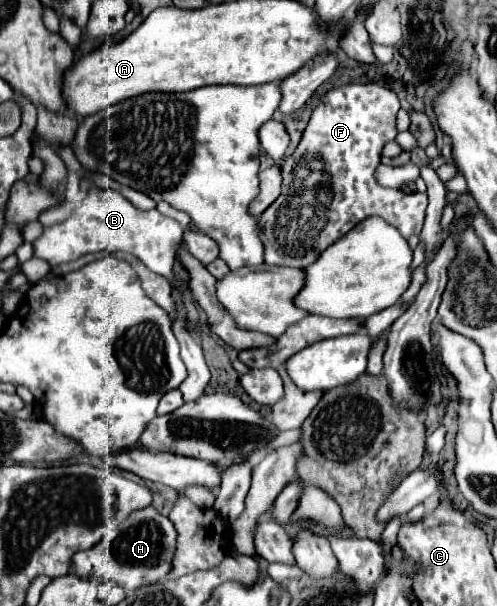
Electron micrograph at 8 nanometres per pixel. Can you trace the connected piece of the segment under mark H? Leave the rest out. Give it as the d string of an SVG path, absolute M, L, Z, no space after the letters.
M154 506L134 510L126 516L126 520L108 532L96 546L84 552L76 552L72 562L76 564L74 572L84 578L108 580L112 584L122 586L124 590L136 590L140 586L148 586L164 580L172 570L172 560L176 554L178 532L170 518L162 516Z

